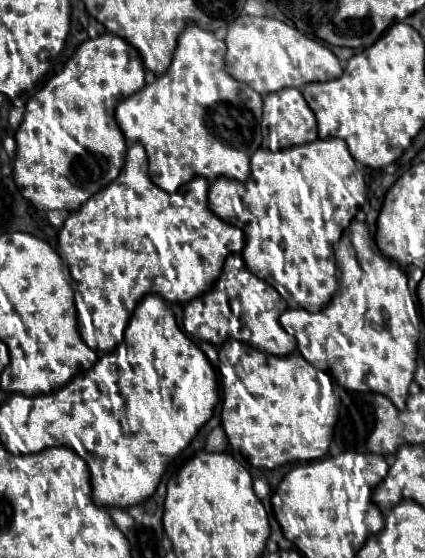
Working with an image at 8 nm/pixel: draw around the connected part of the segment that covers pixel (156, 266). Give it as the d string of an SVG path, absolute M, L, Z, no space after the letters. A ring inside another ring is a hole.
M134 142L120 176L68 216L58 232L56 251L76 282L74 301L81 338L92 350L112 352L124 340L128 318L142 296L154 292L168 302L190 302L212 288L212 274L216 282L226 256L240 254L242 248L244 232L208 210L204 178L192 178L176 194L162 192L148 176L144 146Z

